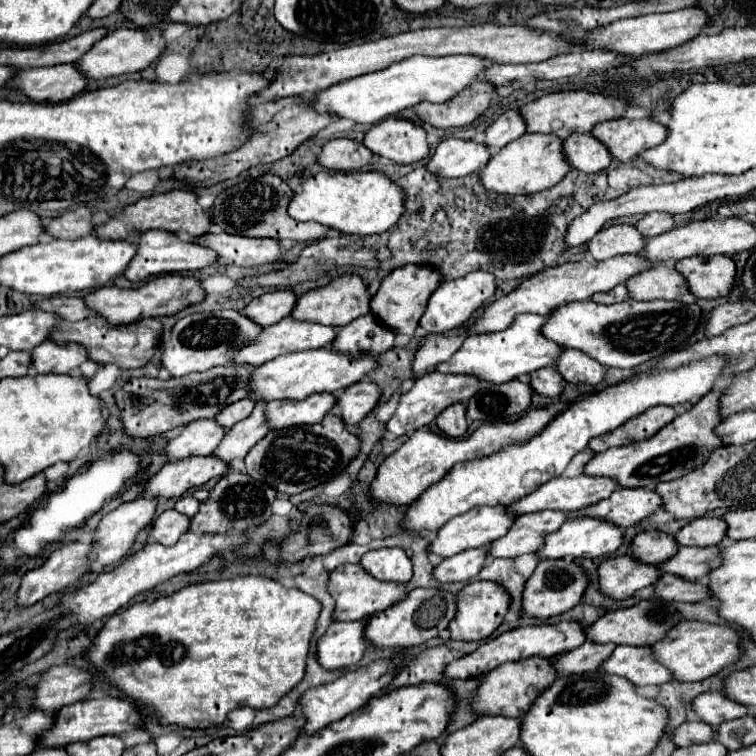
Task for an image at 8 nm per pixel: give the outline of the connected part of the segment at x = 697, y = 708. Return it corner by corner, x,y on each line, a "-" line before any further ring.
702,693
692,701
692,711
712,727
718,727
724,721
744,717
748,713
748,707
732,701
724,693

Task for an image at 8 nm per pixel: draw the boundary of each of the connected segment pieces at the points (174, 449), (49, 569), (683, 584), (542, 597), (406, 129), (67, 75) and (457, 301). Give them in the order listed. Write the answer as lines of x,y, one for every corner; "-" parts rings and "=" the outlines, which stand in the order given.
200,419
198,423
186,425
178,437
170,439
162,453
172,461
204,457
216,449
222,435
226,435
226,431
218,427
214,419
=
80,541
68,543
62,549
54,551
40,569
32,569
32,571
24,573
22,581
20,581
20,589
16,593
16,605
30,607
30,605
42,601
50,593
58,593
58,591
64,591
68,587
76,587
78,579
90,571
88,559
86,559
88,549
92,549
92,543
80,543
=
664,573
660,581
656,583
656,597
664,601
704,601
712,597
708,585
702,585
698,581
688,581
672,573
=
540,559
538,567
534,569
532,577
526,581
524,587
524,613
538,619
548,619
560,613
570,611
574,605
582,601
582,595
588,587
588,575
586,571
576,563
568,559
=
388,117
372,125
372,129
364,137
364,145
372,153
392,159
398,165
422,161
430,153
422,125
398,117
=
74,63
52,65
40,69
18,71
18,87
36,103
62,103
82,93
90,79
78,71
=
474,271
472,275
466,275
460,279
442,281
440,287
428,299
426,313
420,319
420,327
426,329
426,333
430,333
430,335
444,335
452,329
464,325
474,311
484,307
484,303
494,295
494,291
496,291
496,281
492,279
492,275
488,275
484,271

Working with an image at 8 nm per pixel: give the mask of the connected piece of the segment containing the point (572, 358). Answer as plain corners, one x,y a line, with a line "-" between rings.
564,349
560,353
560,359
556,361
556,371
560,371
566,383
598,387
604,381
606,367
596,363
594,359
588,359
588,355
584,355
582,351

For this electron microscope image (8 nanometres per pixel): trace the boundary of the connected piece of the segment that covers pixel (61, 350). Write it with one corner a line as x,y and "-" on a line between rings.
44,341
32,351
32,367
36,373
68,373
78,369
84,361
86,351
74,343
60,347
52,341

